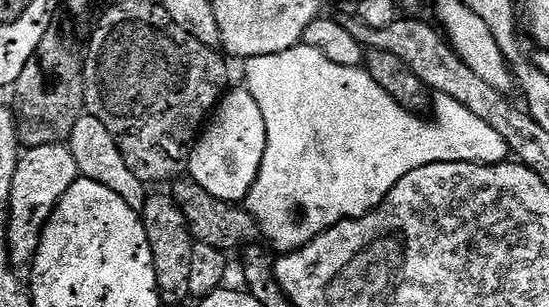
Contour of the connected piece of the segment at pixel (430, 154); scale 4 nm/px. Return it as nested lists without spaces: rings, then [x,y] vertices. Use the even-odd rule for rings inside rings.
[[[298,46],[285,50],[283,53],[269,54],[268,57],[253,57],[246,61],[245,68],[247,68],[245,87],[248,92],[253,94],[253,98],[257,98],[257,106],[261,106],[261,114],[265,117],[268,142],[265,146],[265,159],[261,162],[261,170],[253,182],[251,193],[246,198],[245,207],[259,224],[260,237],[264,241],[267,239],[266,243],[272,249],[275,247],[276,253],[296,252],[299,248],[304,248],[310,240],[316,240],[326,228],[331,228],[343,220],[355,220],[359,216],[364,216],[366,212],[371,212],[389,194],[389,190],[393,190],[393,186],[397,182],[401,182],[401,178],[405,178],[405,174],[409,174],[421,166],[435,164],[438,160],[483,164],[483,156],[479,156],[479,152],[483,152],[483,148],[475,148],[475,136],[463,136],[463,132],[459,132],[459,128],[451,128],[451,124],[447,124],[447,116],[459,116],[459,112],[466,109],[465,106],[461,106],[461,102],[457,102],[453,98],[436,95],[433,100],[435,120],[423,120],[427,118],[398,104],[395,97],[375,81],[375,77],[370,71],[363,72],[362,67],[337,66],[337,62],[329,62],[329,58],[325,58],[325,54],[321,54],[319,50],[310,46]]]

